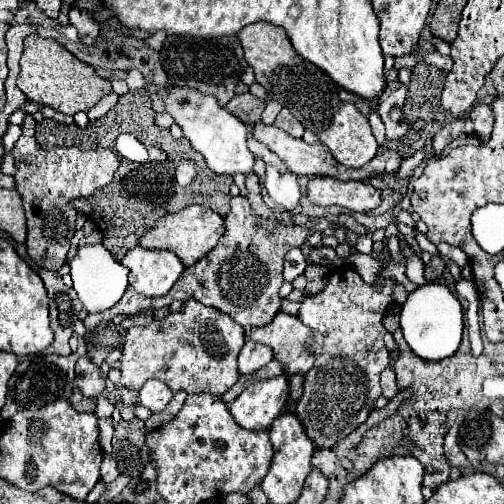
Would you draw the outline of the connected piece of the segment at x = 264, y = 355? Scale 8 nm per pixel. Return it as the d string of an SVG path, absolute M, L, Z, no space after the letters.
M251 338L245 340L245 346L239 352L239 372L241 374L253 374L265 364L269 364L273 358L273 350L265 344L257 344Z

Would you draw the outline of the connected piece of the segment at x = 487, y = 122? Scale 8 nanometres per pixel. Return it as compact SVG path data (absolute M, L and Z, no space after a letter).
M479 104L479 106L475 106L475 108L471 110L469 116L471 116L473 124L475 124L475 134L479 136L479 140L481 140L481 142L487 142L489 136L491 136L491 132L493 132L493 122L495 122L491 106Z

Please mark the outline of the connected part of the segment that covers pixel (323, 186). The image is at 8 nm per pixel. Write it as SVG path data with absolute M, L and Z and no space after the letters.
M313 176L307 198L317 206L343 206L353 212L369 212L381 204L379 192L367 182L343 182L331 176Z

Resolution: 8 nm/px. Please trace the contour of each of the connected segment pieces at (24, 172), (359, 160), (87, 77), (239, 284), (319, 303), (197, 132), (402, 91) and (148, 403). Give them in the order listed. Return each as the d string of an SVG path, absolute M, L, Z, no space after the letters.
M31 114L25 116L21 128L23 134L11 154L17 168L13 174L15 188L23 198L23 208L27 214L27 252L37 266L59 270L67 260L71 238L75 234L77 210L73 208L73 202L109 184L119 166L119 158L109 148L83 152L75 146L61 146L45 152L35 142L35 120Z
M267 22L249 24L239 32L239 40L245 50L245 60L255 70L257 82L269 92L273 100L279 100L285 108L289 108L307 130L315 132L339 164L361 168L371 158L375 158L379 144L371 132L367 116L355 104L339 100L339 86L323 70L307 64L295 52L287 32L281 26Z
M31 34L29 38L25 38L17 86L29 100L51 106L63 114L77 114L81 110L87 112L105 94L111 92L111 82L107 78L101 78L95 68L73 58L73 54L67 52L59 42L41 38L39 34Z
M245 196L231 198L231 212L225 218L225 234L221 236L219 244L205 254L197 264L185 268L181 278L175 282L175 286L165 294L157 298L149 298L143 294L137 294L131 286L127 286L125 296L109 310L91 314L85 318L85 328L91 330L99 322L113 320L117 314L137 314L141 310L153 308L159 310L163 306L169 306L173 300L197 300L205 306L213 306L229 316L233 316L235 322L239 322L243 328L253 326L265 326L281 308L279 288L283 286L283 258L285 254L295 248L303 246L303 242L309 238L309 230L305 226L285 226L277 220L261 218L257 216Z
M337 268L331 272L327 286L319 294L307 296L301 304L299 320L313 330L309 348L313 350L315 366L305 374L305 392L297 402L297 416L317 448L333 448L337 442L341 442L349 432L367 420L369 412L373 410L373 402L381 396L379 376L391 364L389 350L383 342L387 332L383 326L383 316L393 306L395 284L397 282L393 278L385 278L383 288L377 290L375 286L365 284L353 268Z
M173 86L165 96L165 110L173 114L175 122L181 126L185 138L191 142L191 146L203 154L207 166L215 174L235 176L235 174L255 174L253 164L255 156L247 148L247 126L229 114L225 108L219 106L219 102L213 96L203 96L197 90L191 88L177 88Z
M407 86L397 88L395 92L391 92L385 100L381 100L377 112L385 124L387 130L387 138L401 138L407 130L405 120L403 120L403 102L407 96Z
M149 380L139 390L139 404L151 412L161 412L169 404L171 396L173 392L161 380Z

